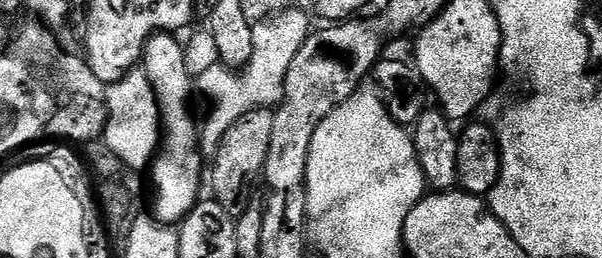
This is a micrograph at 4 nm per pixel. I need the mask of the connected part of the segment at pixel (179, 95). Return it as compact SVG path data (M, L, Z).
M155 32L151 36L150 41L146 44L146 50L142 54L140 61L140 68L146 72L148 82L151 83L151 86L154 87L155 97L158 99L158 106L161 112L161 131L164 133L164 143L161 145L160 151L157 153L156 159L153 161L152 169L154 168L154 212L152 212L153 219L157 220L160 224L168 224L171 226L181 225L182 221L198 207L200 203L200 197L203 195L202 184L204 188L204 168L202 172L202 156L198 153L198 148L200 149L200 124L197 120L194 121L194 116L190 113L190 95L195 94L196 92L196 80L195 77L192 77L188 74L188 66L184 62L184 44L183 41L177 35L168 33L168 32Z

